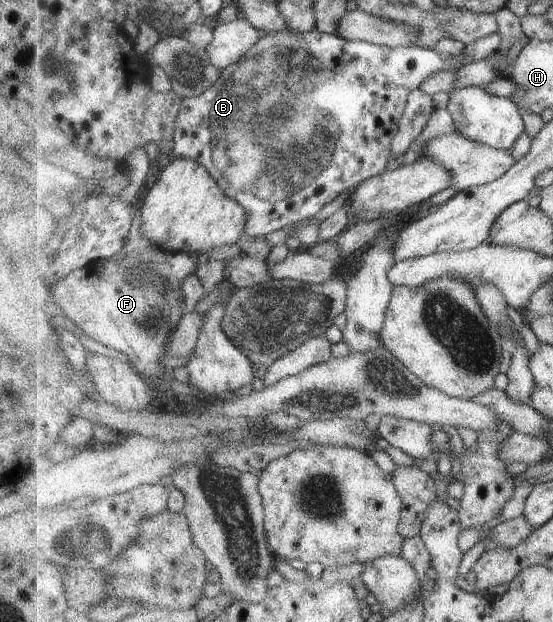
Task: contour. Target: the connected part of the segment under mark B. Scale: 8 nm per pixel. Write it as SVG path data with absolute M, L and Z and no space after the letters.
M318 29L310 32L285 30L279 33L264 34L251 53L228 68L222 69L222 76L214 86L205 90L201 95L183 99L181 113L175 122L175 144L171 154L174 158L191 158L204 165L219 187L231 199L238 200L247 210L247 227L244 235L250 238L262 238L271 232L311 219L347 188L358 186L365 180L385 172L392 159L392 143L395 141L396 135L399 135L399 128L404 113L407 111L407 100L412 91L421 88L429 78L440 71L457 73L462 67L465 67L464 63L466 63L464 53L444 57L434 47L422 48L417 45L391 49L377 44L348 40L338 34L326 34Z

